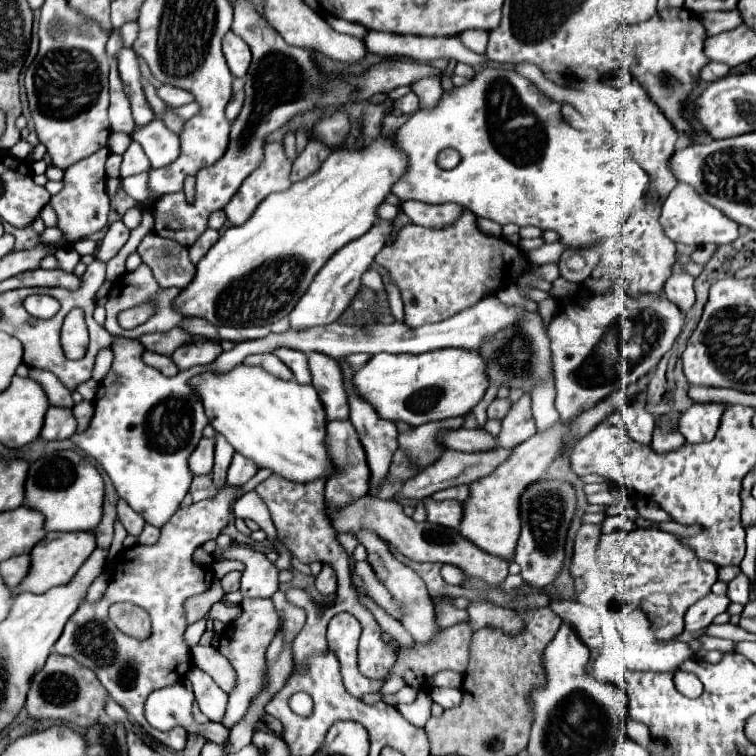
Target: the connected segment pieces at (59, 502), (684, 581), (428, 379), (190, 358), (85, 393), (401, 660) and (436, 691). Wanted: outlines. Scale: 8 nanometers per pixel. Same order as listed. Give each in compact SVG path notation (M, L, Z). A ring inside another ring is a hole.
M63 450L53 456L39 458L31 464L25 482L25 506L45 516L45 530L59 532L89 532L101 520L103 506L103 480L95 466L73 450ZM59 470L59 480L57 480Z
M657 528L603 534L597 546L597 564L603 580L613 588L613 596L627 606L639 606L649 618L655 638L665 642L683 634L687 608L709 594L719 578L713 562L701 562L693 550L681 546L679 536Z
M441 348L425 354L375 354L355 372L353 384L381 418L421 426L471 412L489 388L489 376L485 374L485 358L477 350Z
M195 340L187 346L181 346L179 350L173 352L171 360L175 362L175 366L179 370L189 370L193 366L199 366L199 364L207 364L207 362L213 362L217 356L221 354L221 346L219 342L211 342L211 340Z
M89 380L89 382L85 382L85 384L79 384L77 386L77 392L83 396L83 400L89 400L89 402L93 402L93 398L95 398L95 392L97 392L97 382L95 380Z
M465 620L457 626L441 630L441 634L437 634L437 638L433 638L433 642L413 642L413 646L401 648L397 662L389 674L403 678L405 684L415 690L431 690L431 678L437 672L453 670L453 672L465 674L465 670L469 666L469 640L471 638L473 638L473 628L471 628L469 620Z
M434 688L431 692L432 700L444 709L450 709L458 706L462 701L462 692L460 688Z

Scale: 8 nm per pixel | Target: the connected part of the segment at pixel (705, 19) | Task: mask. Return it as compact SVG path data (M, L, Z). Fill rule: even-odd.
M729 10L729 12L709 12L709 14L699 14L701 24L705 26L707 34L719 34L723 30L733 30L737 28L741 22L741 16L737 10Z

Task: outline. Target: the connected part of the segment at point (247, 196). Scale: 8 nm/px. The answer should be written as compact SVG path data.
M267 142L265 158L261 166L245 178L237 194L223 208L223 212L227 214L227 220L233 226L241 226L243 222L249 220L249 216L255 212L261 200L265 200L271 192L287 190L291 164L293 164L293 158L287 156L283 142Z

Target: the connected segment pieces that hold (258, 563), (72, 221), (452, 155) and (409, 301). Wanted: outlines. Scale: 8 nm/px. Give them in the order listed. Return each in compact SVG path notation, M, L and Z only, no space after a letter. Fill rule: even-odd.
M233 542L219 556L221 560L237 559L245 562L245 572L243 572L241 590L239 590L245 598L271 598L273 592L277 592L279 570L275 568L275 564L271 564L265 558L265 554Z
M97 150L95 154L87 156L85 160L75 162L65 170L65 186L59 194L51 196L51 206L57 212L59 228L65 232L65 240L61 244L75 242L79 238L85 238L97 230L101 230L107 224L109 214L109 196L105 192L105 160L109 156L109 150Z
M445 148L439 156L437 156L437 164L441 166L441 168L453 168L457 162L459 162L459 154L457 154L457 150L453 150L453 148Z
M463 210L461 218L443 230L405 224L397 232L397 238L389 246L383 246L375 262L387 270L391 282L399 288L405 306L405 324L411 328L441 322L477 304L481 298L497 294L515 284L529 268L525 252L505 238L483 234L471 210Z

